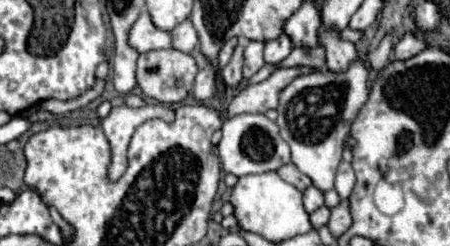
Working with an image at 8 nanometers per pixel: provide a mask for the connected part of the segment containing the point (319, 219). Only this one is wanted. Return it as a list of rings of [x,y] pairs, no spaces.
[[[322,206],[322,208],[318,208],[316,212],[310,214],[310,222],[312,222],[314,228],[324,226],[328,222],[328,218],[330,218],[330,208],[328,206]]]

